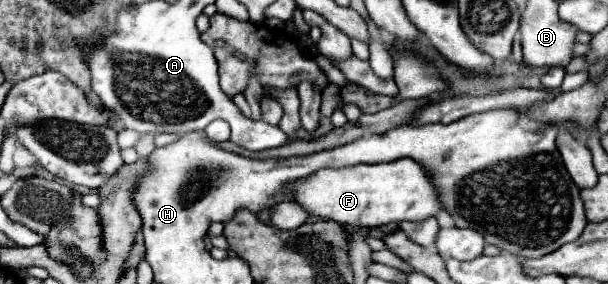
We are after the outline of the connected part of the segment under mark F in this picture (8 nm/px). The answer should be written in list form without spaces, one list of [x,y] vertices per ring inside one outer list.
[[[410,159],[344,169],[320,169],[304,179],[290,181],[286,193],[290,195],[290,201],[300,205],[310,217],[322,217],[326,221],[354,227],[378,227],[404,219],[422,221],[442,209],[428,173]]]

